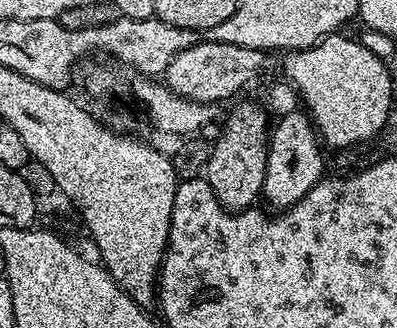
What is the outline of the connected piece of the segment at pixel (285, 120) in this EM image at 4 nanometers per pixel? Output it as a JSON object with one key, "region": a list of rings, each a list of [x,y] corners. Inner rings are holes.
{"region":[[[298,108],[287,116],[276,119],[269,136],[269,152],[267,154],[267,172],[265,183],[261,189],[263,202],[274,211],[290,210],[315,184],[326,177],[325,154],[323,143],[318,135],[313,119],[304,109]]]}

